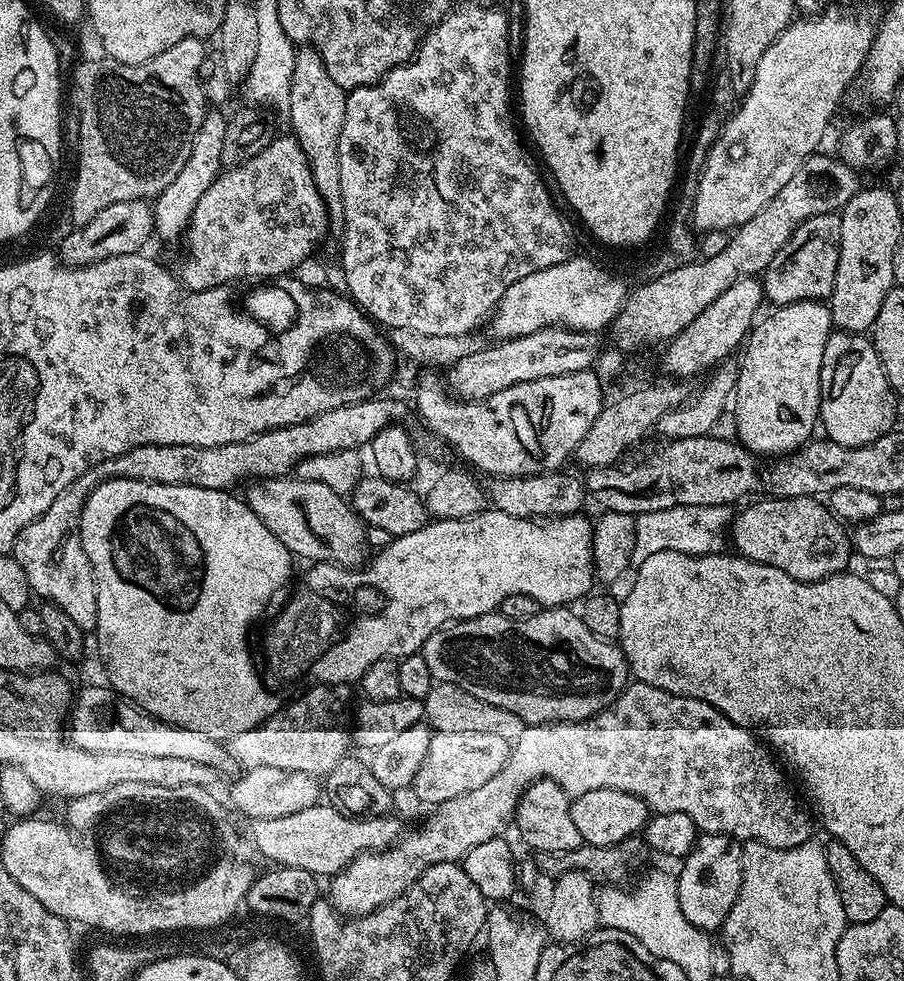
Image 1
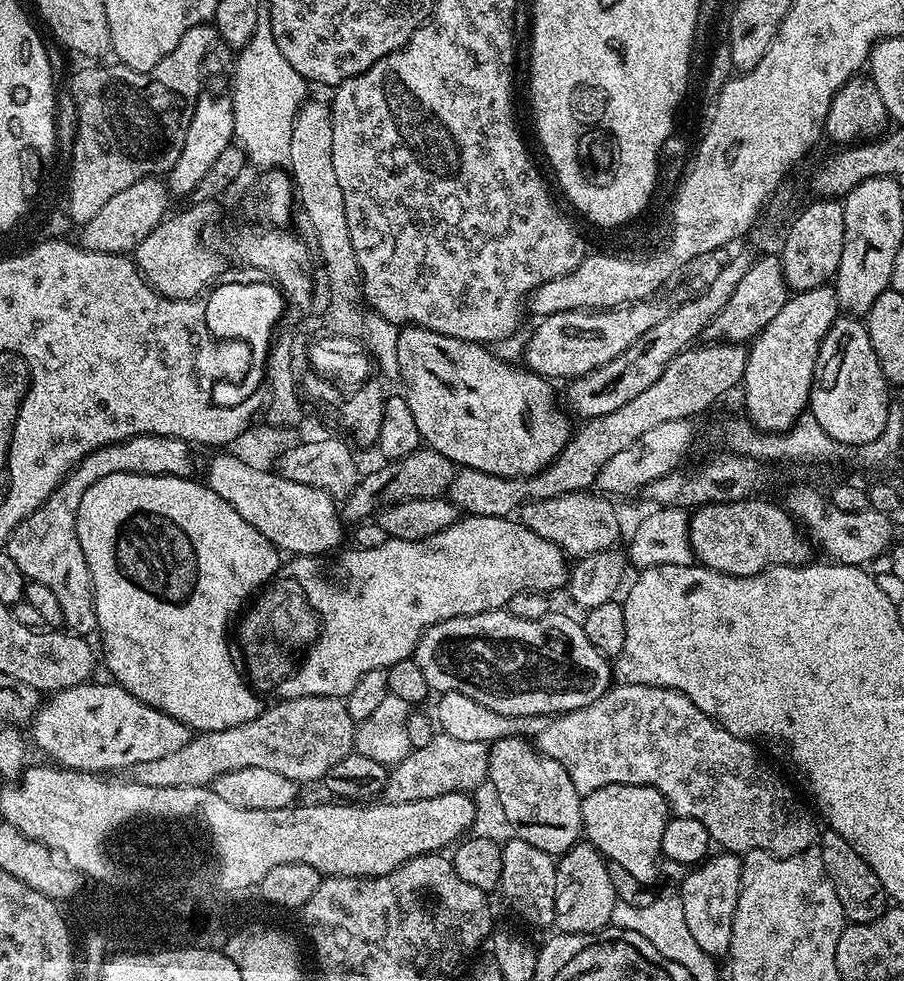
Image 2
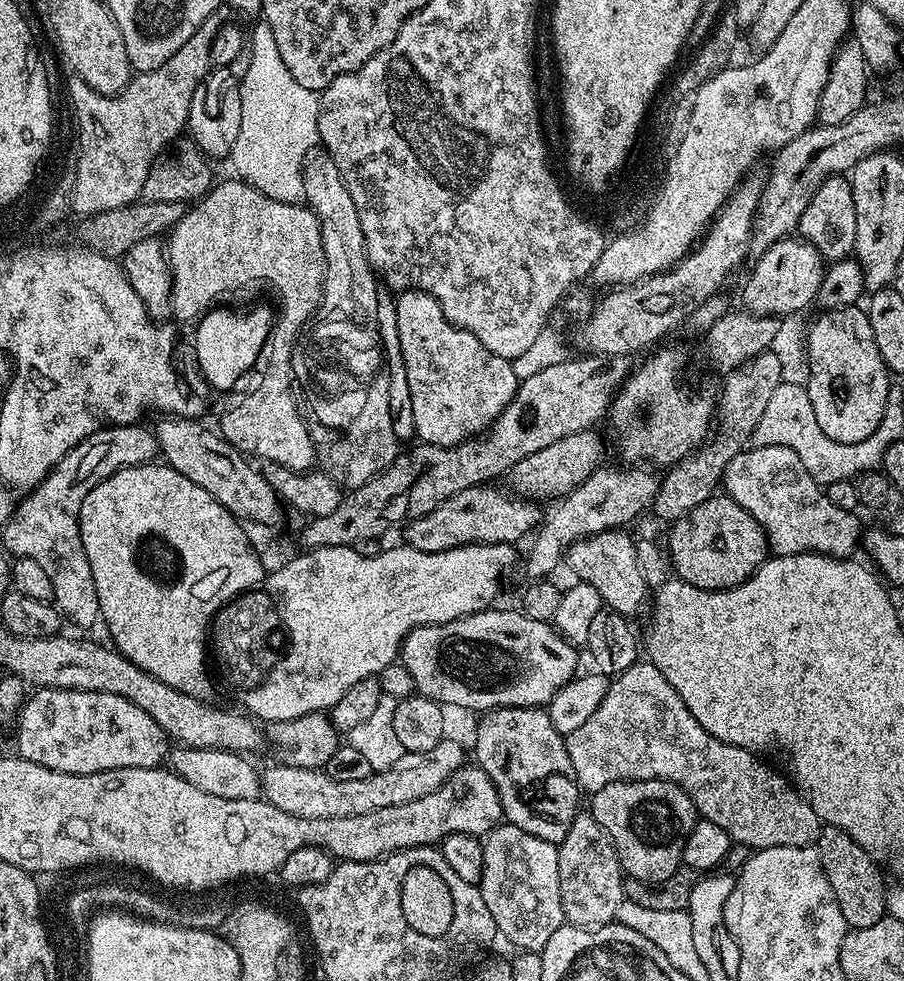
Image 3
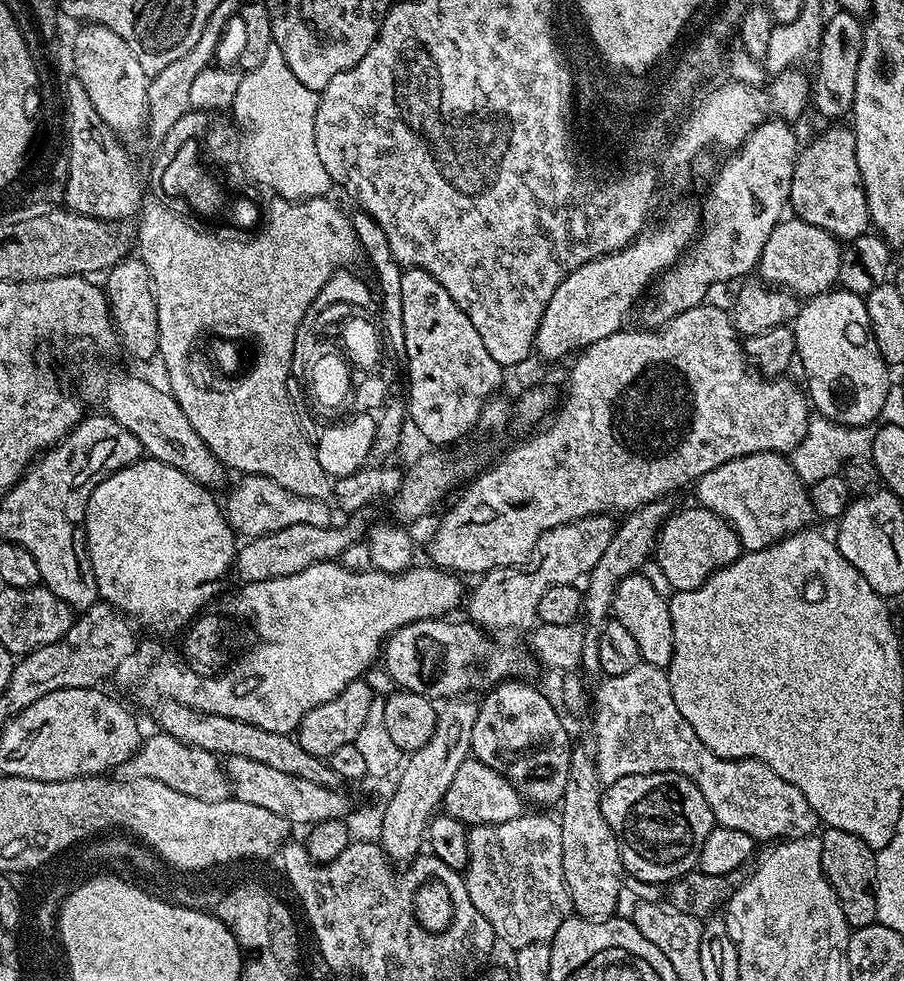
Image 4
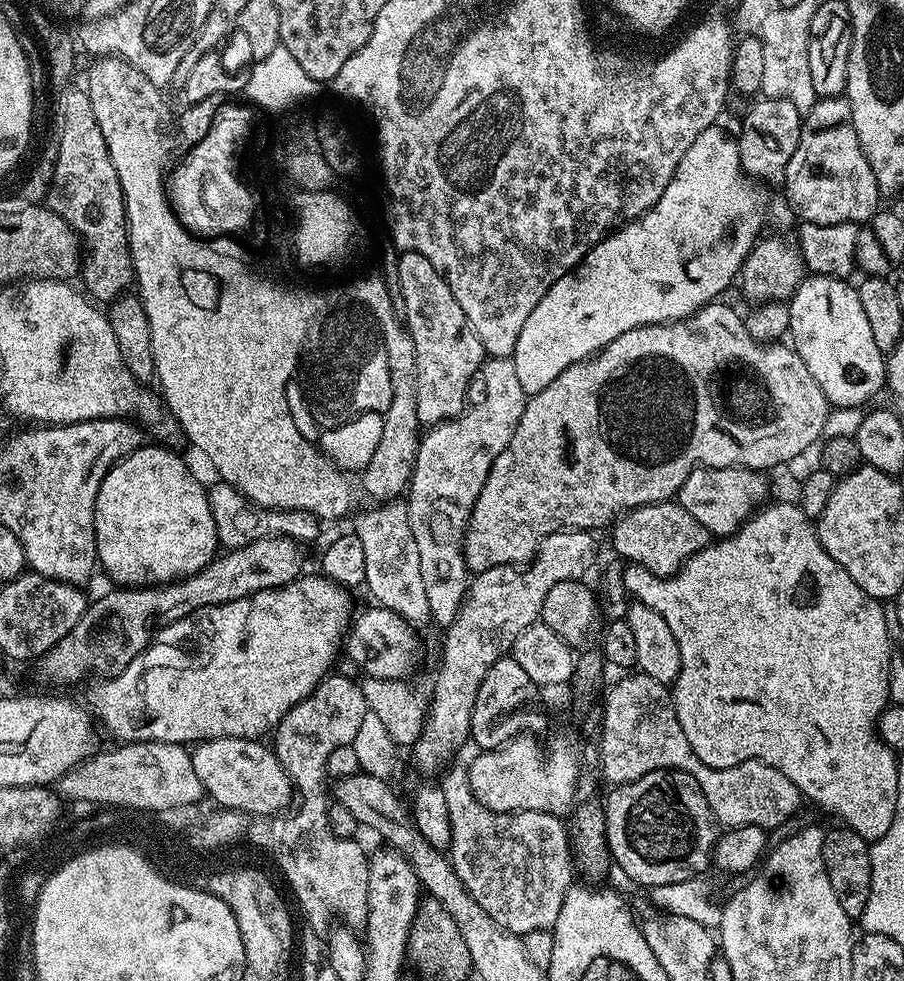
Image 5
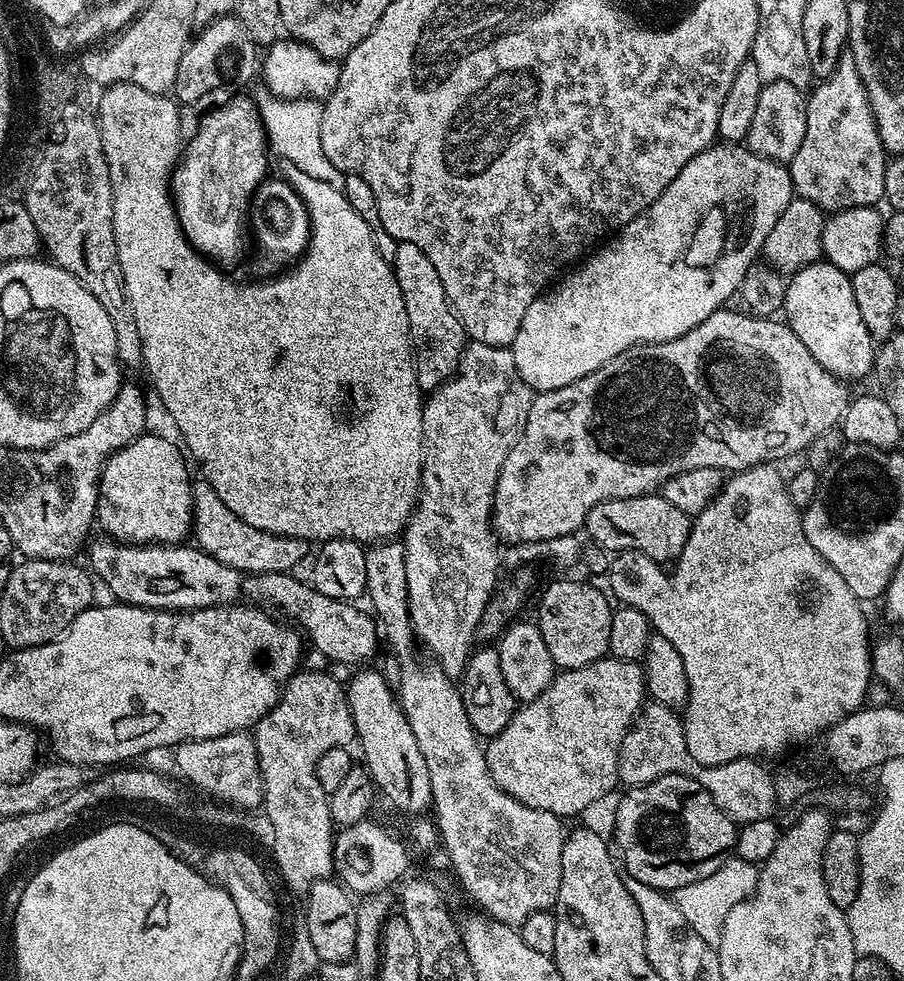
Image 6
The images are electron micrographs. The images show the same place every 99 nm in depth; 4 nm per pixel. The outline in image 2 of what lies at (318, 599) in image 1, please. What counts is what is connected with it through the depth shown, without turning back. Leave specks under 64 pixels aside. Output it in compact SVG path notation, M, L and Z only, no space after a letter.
M291 578L280 579L273 579L259 589L258 595L239 617L242 671L248 683L260 694L275 693L280 683L296 671L302 650L312 645L320 634L320 618L305 598L302 586Z

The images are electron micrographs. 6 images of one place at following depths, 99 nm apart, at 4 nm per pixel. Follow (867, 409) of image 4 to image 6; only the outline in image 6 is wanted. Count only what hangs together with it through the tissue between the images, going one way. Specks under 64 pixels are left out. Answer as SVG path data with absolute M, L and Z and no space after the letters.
M817 262L791 273L787 285L782 316L788 328L802 338L802 346L840 380L853 382L862 379L867 372L869 375L874 368L877 349L870 330L866 330L866 322L862 322L858 302L854 302L851 275L833 264Z

